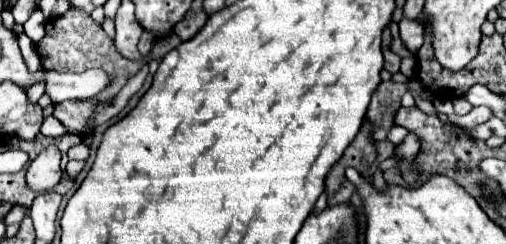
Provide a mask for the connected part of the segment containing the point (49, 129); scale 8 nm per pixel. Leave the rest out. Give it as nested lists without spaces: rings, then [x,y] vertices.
[[[46,117],[44,123],[42,123],[40,133],[48,135],[48,137],[60,137],[60,135],[66,133],[66,129],[64,129],[64,125],[56,117]]]

